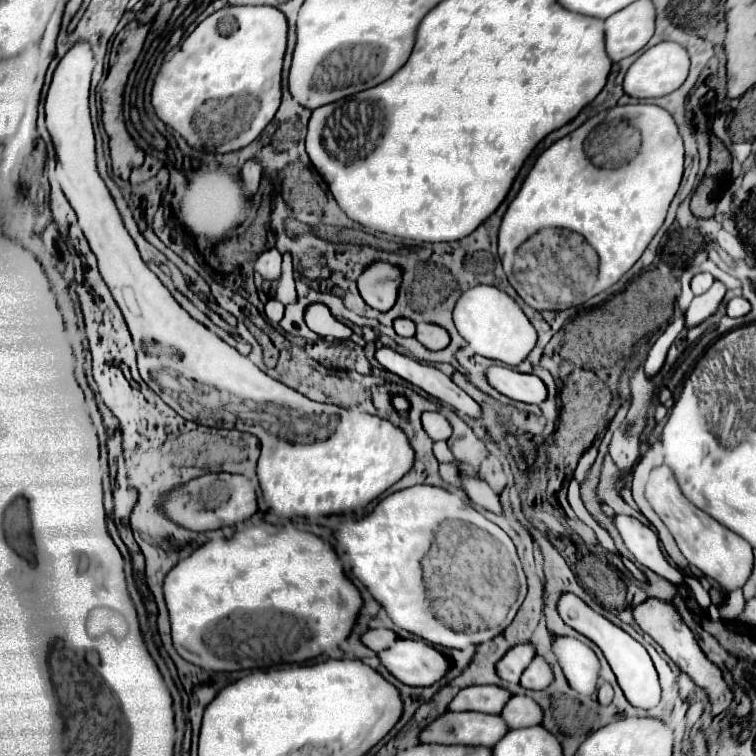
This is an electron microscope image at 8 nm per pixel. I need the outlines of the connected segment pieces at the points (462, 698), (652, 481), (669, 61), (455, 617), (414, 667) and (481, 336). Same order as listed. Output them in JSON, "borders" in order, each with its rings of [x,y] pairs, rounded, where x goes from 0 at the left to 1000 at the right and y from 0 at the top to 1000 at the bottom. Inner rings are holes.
{"borders":[[[[620,907],[612,910],[594,931],[594,939],[612,942],[612,939],[628,939],[642,944],[660,944],[665,937],[665,929],[671,929],[676,918],[660,907]]],[[[869,616],[861,622],[858,635],[853,640],[853,659],[861,669],[861,675],[877,688],[877,693],[885,698],[888,709],[893,712],[901,733],[911,741],[914,749],[925,751],[933,762],[940,762],[959,786],[967,786],[970,780],[978,780],[985,775],[985,770],[993,762],[996,754],[996,728],[991,717],[985,717],[980,709],[964,704],[959,696],[951,696],[948,688],[919,672],[893,640],[893,630],[882,616]]],[[[872,56],[853,66],[827,95],[824,103],[824,119],[835,130],[866,130],[888,124],[888,119],[896,119],[898,111],[909,103],[911,95],[911,74],[906,63],[901,63],[893,56]]],[[[546,643],[507,659],[478,688],[448,693],[440,701],[440,709],[459,735],[456,743],[467,765],[488,780],[488,786],[512,810],[515,820],[522,828],[549,841],[557,841],[562,849],[573,854],[612,860],[623,852],[644,849],[655,839],[665,836],[665,831],[679,820],[684,802],[692,796],[697,786],[694,759],[689,754],[689,743],[684,738],[676,712],[660,696],[655,696],[655,704],[649,704],[649,698],[652,693],[647,693],[620,667],[610,664],[602,653],[578,643]]],[[[525,847],[499,868],[512,889],[538,907],[570,907],[594,884],[594,876],[560,847]]],[[[626,378],[615,384],[599,407],[599,429],[618,452],[620,463],[634,471],[660,476],[671,484],[684,484],[692,479],[697,466],[702,466],[710,452],[708,434],[689,413],[684,399],[655,378]]]]}

